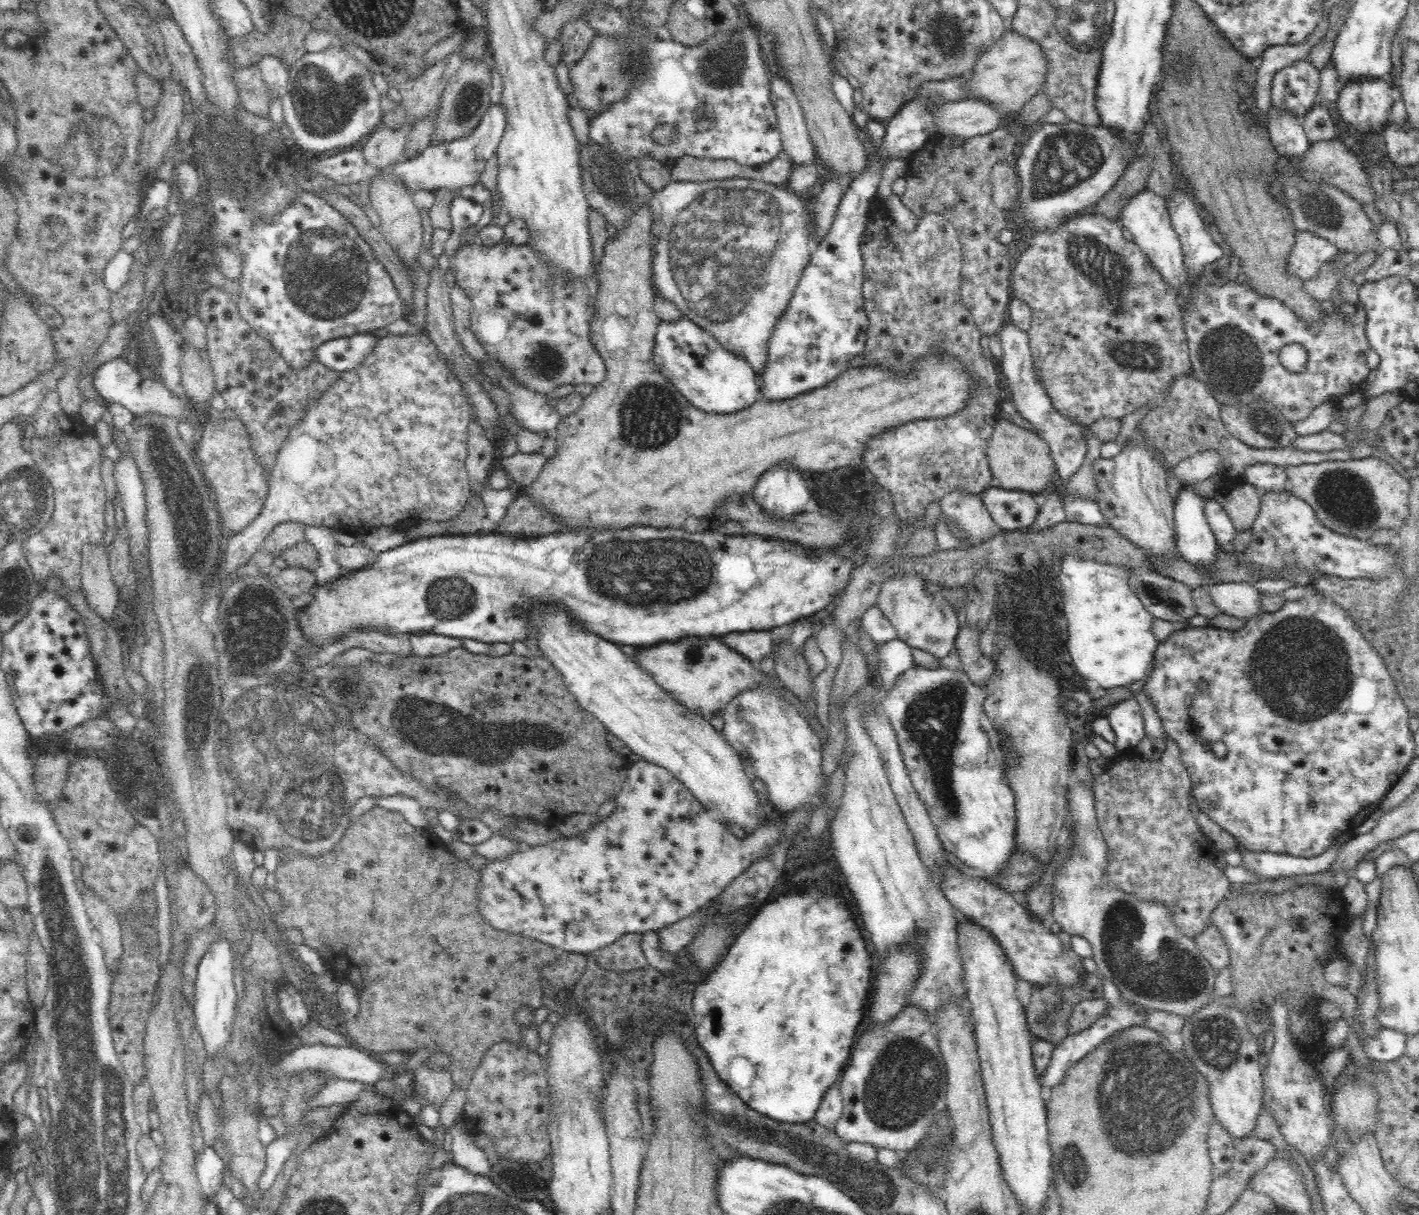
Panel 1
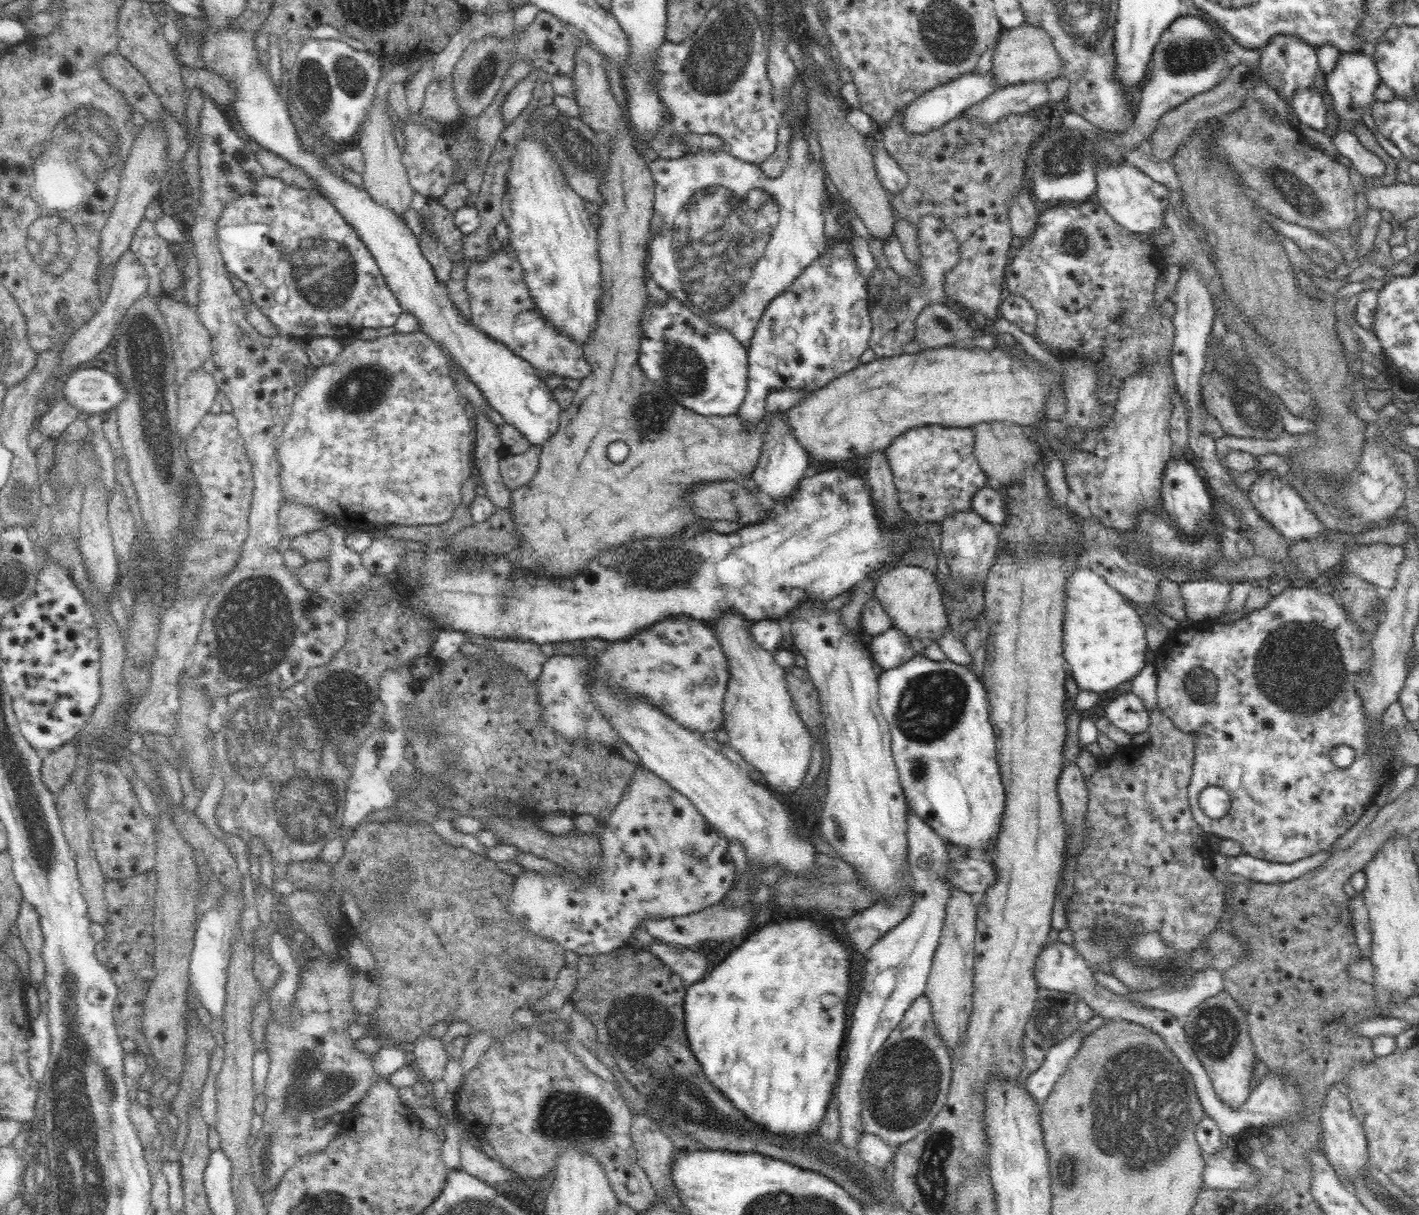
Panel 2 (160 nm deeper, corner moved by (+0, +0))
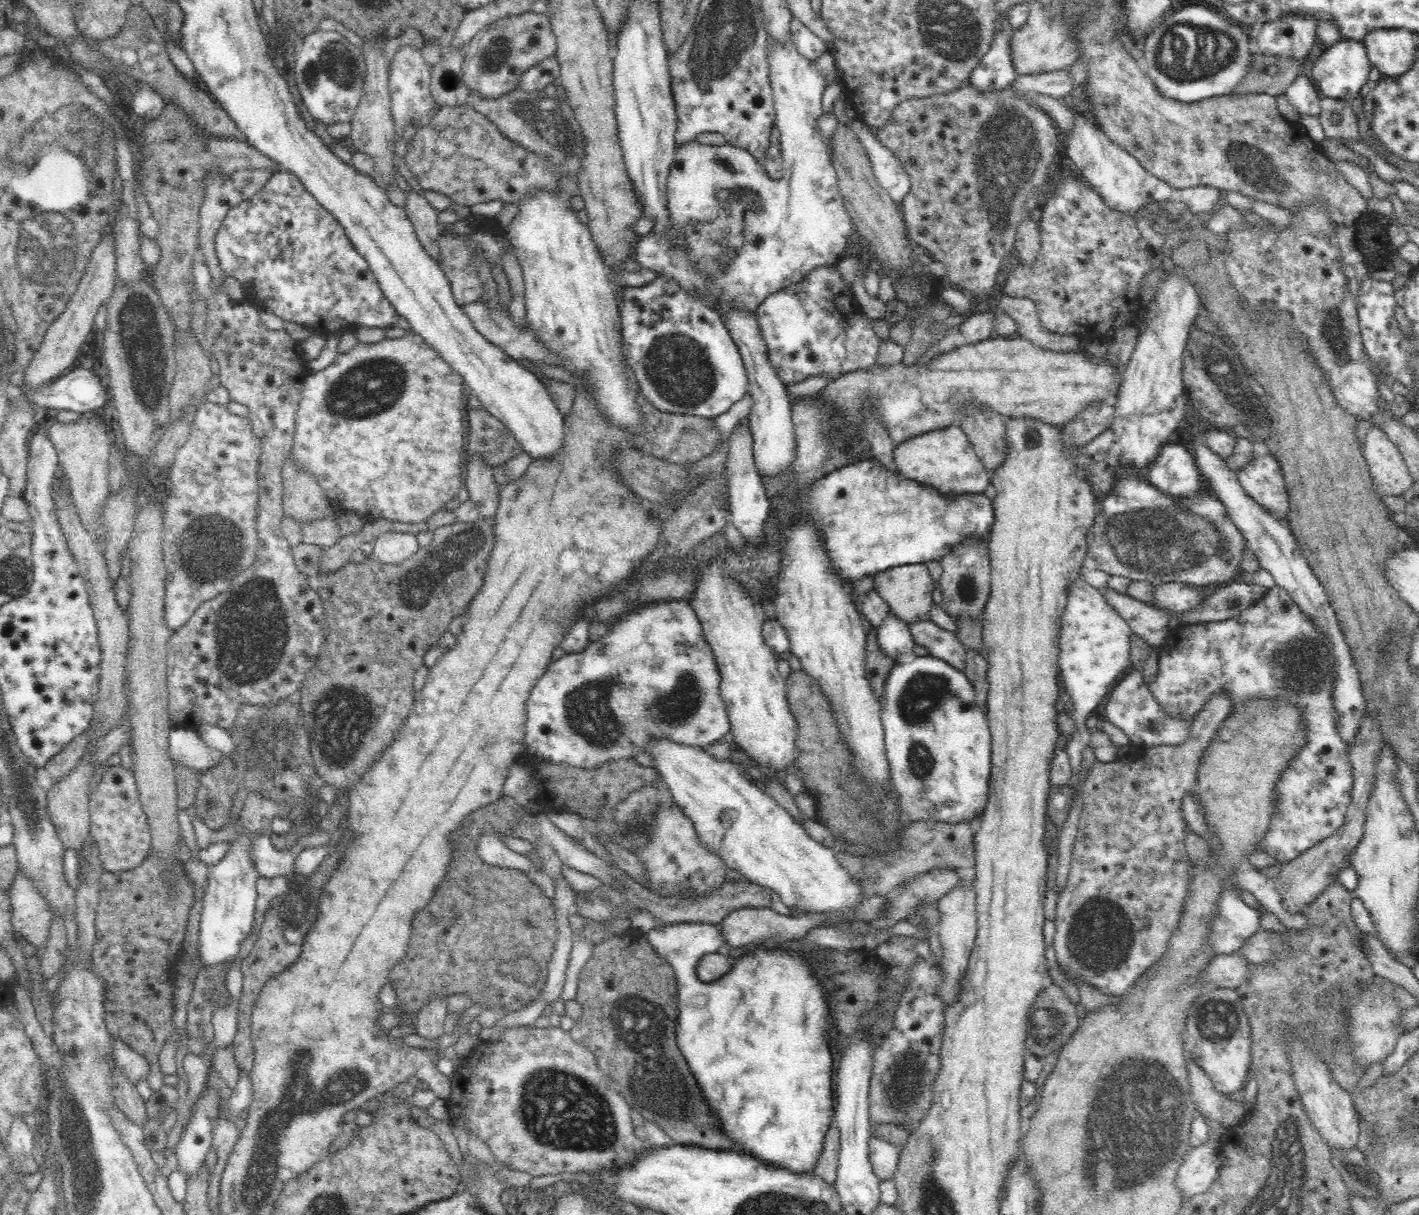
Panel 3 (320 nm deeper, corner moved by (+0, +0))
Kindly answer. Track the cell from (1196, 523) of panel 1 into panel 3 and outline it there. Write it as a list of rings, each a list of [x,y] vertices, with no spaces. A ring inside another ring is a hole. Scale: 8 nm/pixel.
[[[1164,443],[1147,475],[1158,490],[1174,497],[1193,497],[1205,485],[1195,459],[1181,443]]]

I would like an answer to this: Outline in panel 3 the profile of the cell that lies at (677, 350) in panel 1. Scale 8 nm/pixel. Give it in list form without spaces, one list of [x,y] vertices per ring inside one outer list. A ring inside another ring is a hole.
[[[659,274],[656,280],[653,282],[647,281],[643,287],[628,287],[624,288],[624,290],[618,290],[618,292],[615,292],[615,299],[617,300],[619,314],[621,315],[624,360],[633,368],[633,373],[636,379],[638,379],[638,385],[640,385],[640,389],[642,389],[642,395],[646,397],[652,406],[655,406],[658,410],[665,413],[675,412],[676,414],[690,414],[702,418],[715,418],[720,416],[720,414],[724,414],[735,402],[738,402],[738,400],[749,392],[748,376],[740,354],[740,349],[730,336],[730,331],[726,329],[719,312],[708,306],[702,299],[689,294],[674,278],[667,278]]]

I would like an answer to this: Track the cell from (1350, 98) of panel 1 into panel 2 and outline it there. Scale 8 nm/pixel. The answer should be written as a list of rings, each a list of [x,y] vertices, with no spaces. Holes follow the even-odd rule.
[[[1351,51],[1350,53],[1341,52],[1336,67],[1327,75],[1326,88],[1330,96],[1333,98],[1335,111],[1341,120],[1353,124],[1356,120],[1362,120],[1364,108],[1371,108],[1371,104],[1376,100],[1373,97],[1374,90],[1381,83],[1378,67],[1375,59],[1367,54]]]

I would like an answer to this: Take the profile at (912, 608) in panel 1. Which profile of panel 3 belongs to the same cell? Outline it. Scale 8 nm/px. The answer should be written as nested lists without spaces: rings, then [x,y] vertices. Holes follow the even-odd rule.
[[[925,563],[917,565],[902,565],[892,567],[873,576],[874,589],[888,603],[890,612],[896,614],[902,621],[910,624],[929,617],[933,605],[933,592],[936,581],[931,579],[930,571]]]

